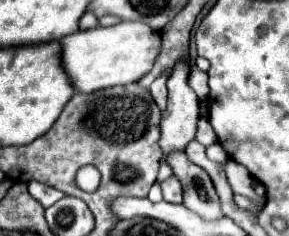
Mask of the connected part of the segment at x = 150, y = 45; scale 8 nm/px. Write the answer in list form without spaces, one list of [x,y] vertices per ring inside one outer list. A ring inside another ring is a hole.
[[[120,21],[112,27],[94,27],[88,31],[76,31],[62,39],[62,65],[72,79],[76,91],[92,93],[98,89],[128,85],[140,81],[160,53],[160,33],[138,21]]]

